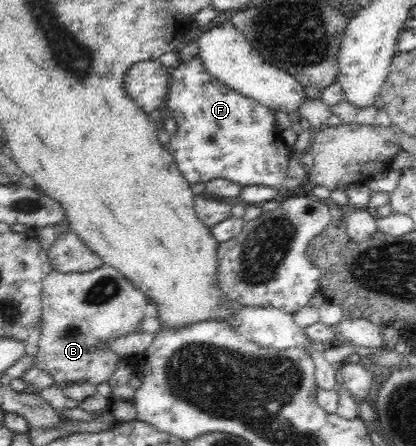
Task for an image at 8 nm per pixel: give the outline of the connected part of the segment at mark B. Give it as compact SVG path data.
M103 264L100 268L91 271L76 271L61 273L56 269L50 271L43 280L42 312L39 334L35 338L39 351L34 355L36 368L54 377L54 386L63 388L75 382L88 381L98 386L108 382L120 359L103 346L119 336L138 331L144 319L144 310L148 298L140 292L126 275L114 267Z

